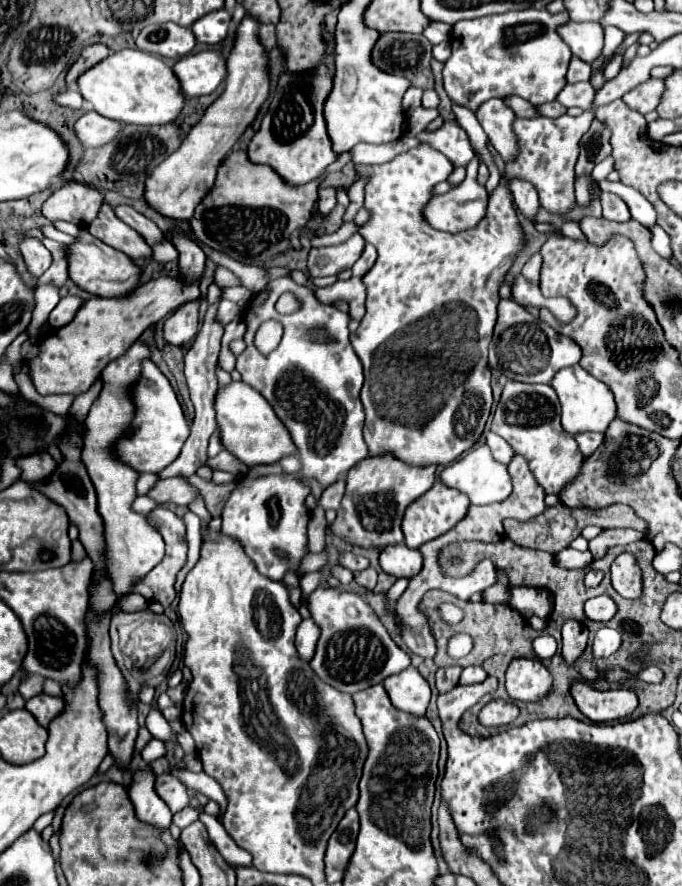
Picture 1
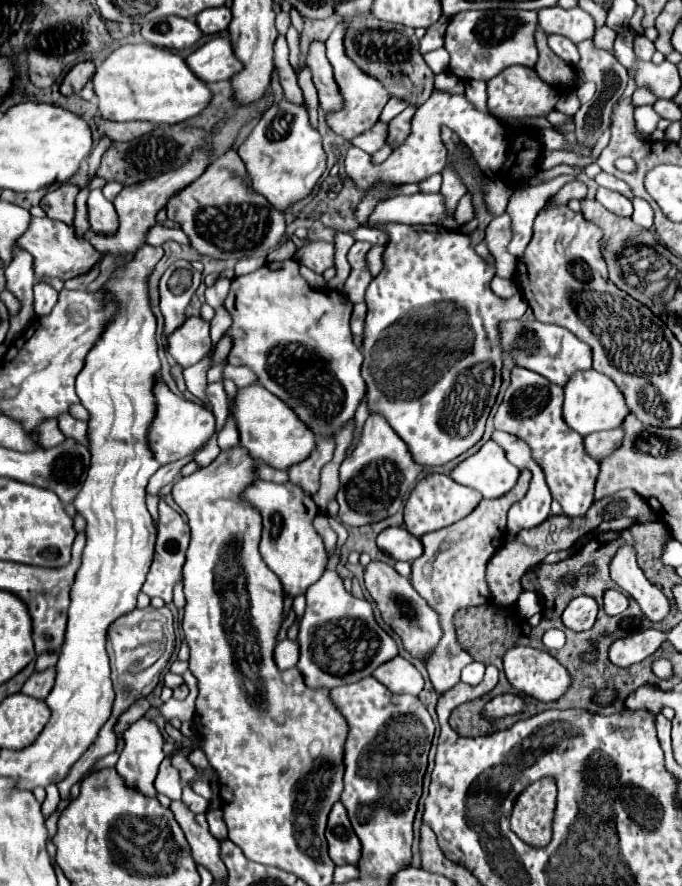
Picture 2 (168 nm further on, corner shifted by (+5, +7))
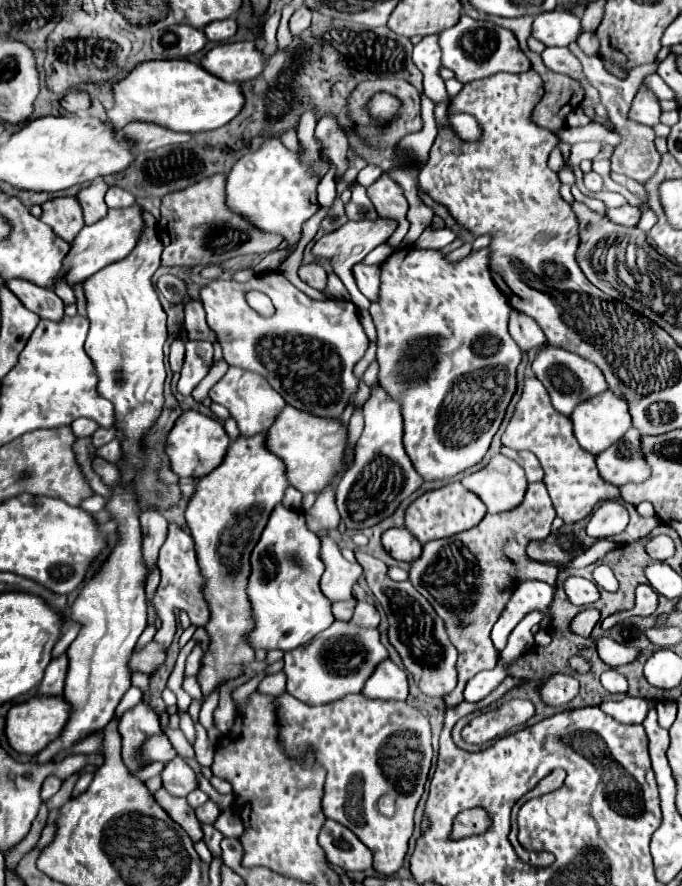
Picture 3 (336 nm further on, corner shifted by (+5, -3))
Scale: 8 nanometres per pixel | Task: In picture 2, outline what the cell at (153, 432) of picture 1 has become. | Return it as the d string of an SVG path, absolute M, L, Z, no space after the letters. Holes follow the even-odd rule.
M162 381L156 383L156 399L158 399L158 411L156 411L156 419L148 433L148 441L160 465L194 455L214 435L216 421L214 421L214 413L208 407L176 397L166 385L162 385Z

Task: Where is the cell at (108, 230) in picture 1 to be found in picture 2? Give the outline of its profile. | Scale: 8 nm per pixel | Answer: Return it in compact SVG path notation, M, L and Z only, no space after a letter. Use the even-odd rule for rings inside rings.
M92 189L90 197L88 197L88 221L90 221L90 229L94 233L104 233L110 235L112 231L116 231L116 211L114 205L102 195L100 189Z

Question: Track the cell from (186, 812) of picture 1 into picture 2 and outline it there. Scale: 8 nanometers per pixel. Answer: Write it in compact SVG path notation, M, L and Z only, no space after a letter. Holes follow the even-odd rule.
M184 787L182 801L184 801L184 803L190 807L190 811L194 811L194 813L206 813L206 811L208 811L208 805L210 805L208 799L196 795L190 787Z

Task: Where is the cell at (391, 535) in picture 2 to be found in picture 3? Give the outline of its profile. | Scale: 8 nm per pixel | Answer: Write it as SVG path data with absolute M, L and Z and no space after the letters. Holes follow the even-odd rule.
M392 527L382 533L382 547L390 553L396 561L412 563L422 555L422 545L412 537L408 529Z

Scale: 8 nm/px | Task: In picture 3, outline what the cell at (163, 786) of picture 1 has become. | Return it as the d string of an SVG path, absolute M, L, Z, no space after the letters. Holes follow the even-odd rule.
M174 757L166 763L162 771L162 785L174 797L186 797L192 789L198 787L194 771L186 765L182 757Z

